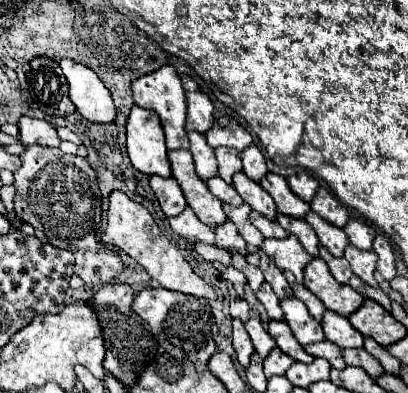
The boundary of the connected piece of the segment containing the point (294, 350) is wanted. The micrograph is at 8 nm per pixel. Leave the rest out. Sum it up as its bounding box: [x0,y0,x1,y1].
[267,319,313,363]

